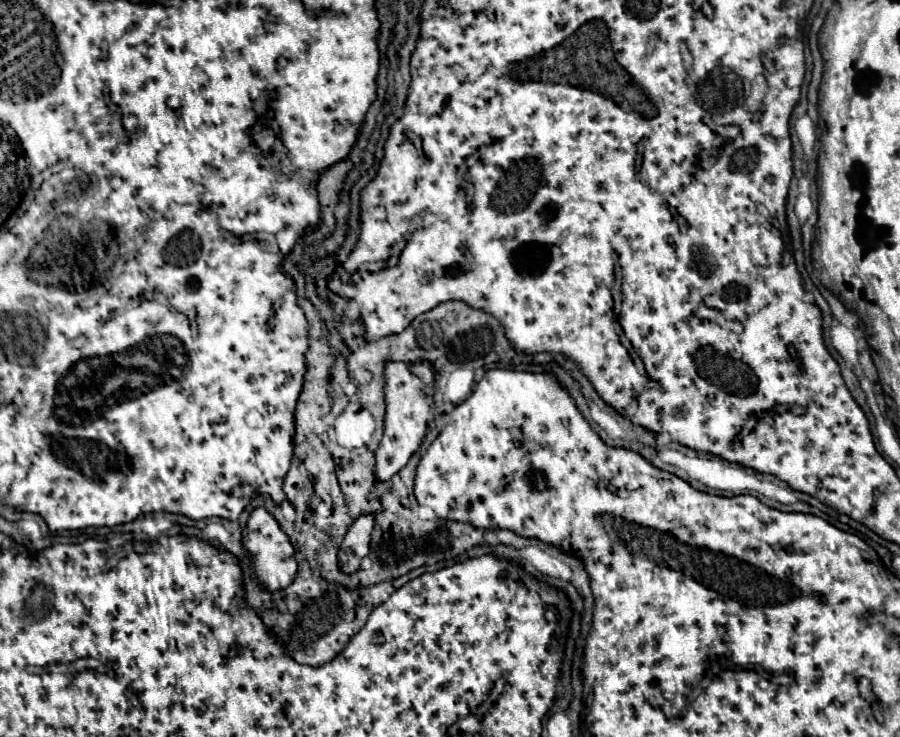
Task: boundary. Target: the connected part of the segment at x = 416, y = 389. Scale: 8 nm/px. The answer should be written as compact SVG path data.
M388 362L384 369L385 403L384 437L380 447L376 449L376 479L388 481L392 479L408 459L420 449L428 423L432 421L434 407L434 370L428 362L417 362L416 368L404 362Z

